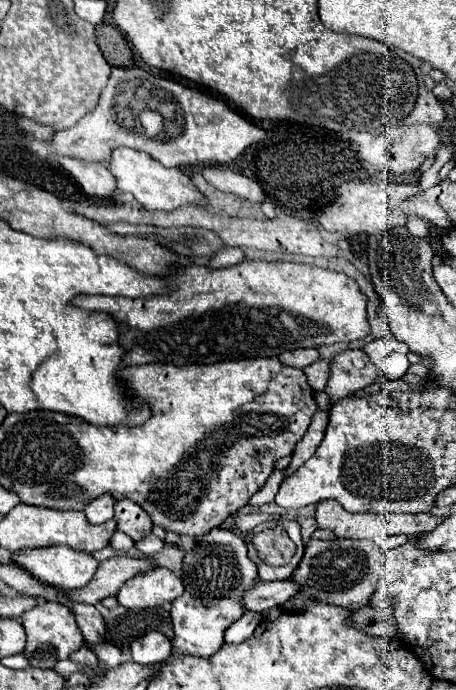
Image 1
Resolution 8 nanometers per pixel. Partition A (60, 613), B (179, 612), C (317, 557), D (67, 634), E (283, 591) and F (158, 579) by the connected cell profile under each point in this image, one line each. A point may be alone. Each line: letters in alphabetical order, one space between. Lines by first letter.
A D
B
C
E
F

